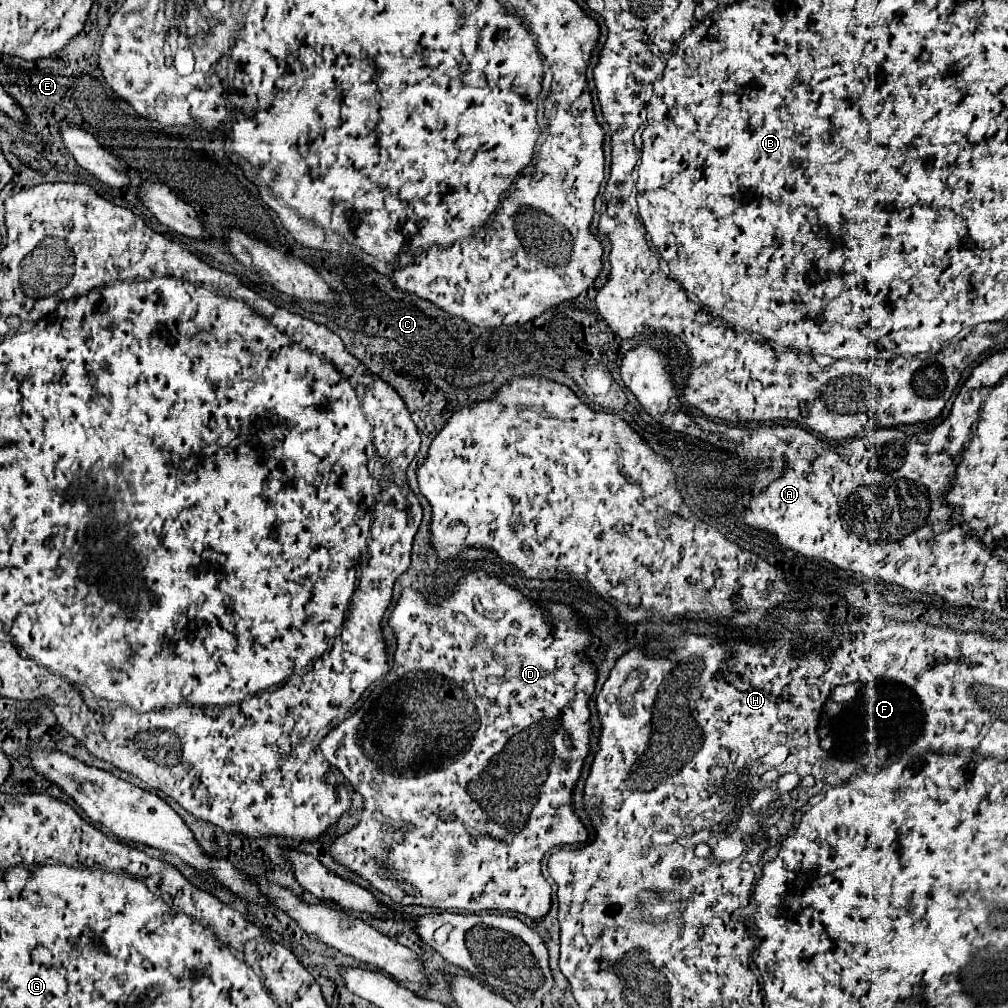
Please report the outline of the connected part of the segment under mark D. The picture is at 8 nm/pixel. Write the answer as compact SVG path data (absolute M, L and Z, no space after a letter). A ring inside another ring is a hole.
M472 571L464 575L462 583L456 585L454 591L436 607L428 605L424 595L420 595L418 591L404 589L388 619L388 625L396 637L396 653L390 673L376 683L374 691L366 697L364 705L352 717L344 719L336 729L326 735L326 739L320 741L320 749L328 763L338 767L342 775L354 785L354 789L360 791L364 797L364 813L360 823L346 835L338 837L332 845L334 859L350 867L354 873L370 881L378 891L390 895L392 901L400 905L424 905L444 911L457 909L476 914L516 911L532 919L544 917L550 909L552 889L546 879L540 879L542 855L554 845L584 843L588 839L584 825L572 811L570 797L572 787L580 777L582 763L588 755L588 699L594 693L596 669L588 663L588 659L584 659L582 651L590 643L590 631L576 621L576 615L570 607L538 607L536 603L528 601L520 591L512 589L510 585L504 585L500 579L490 579L484 571ZM426 761L440 761L442 765L426 769Z

